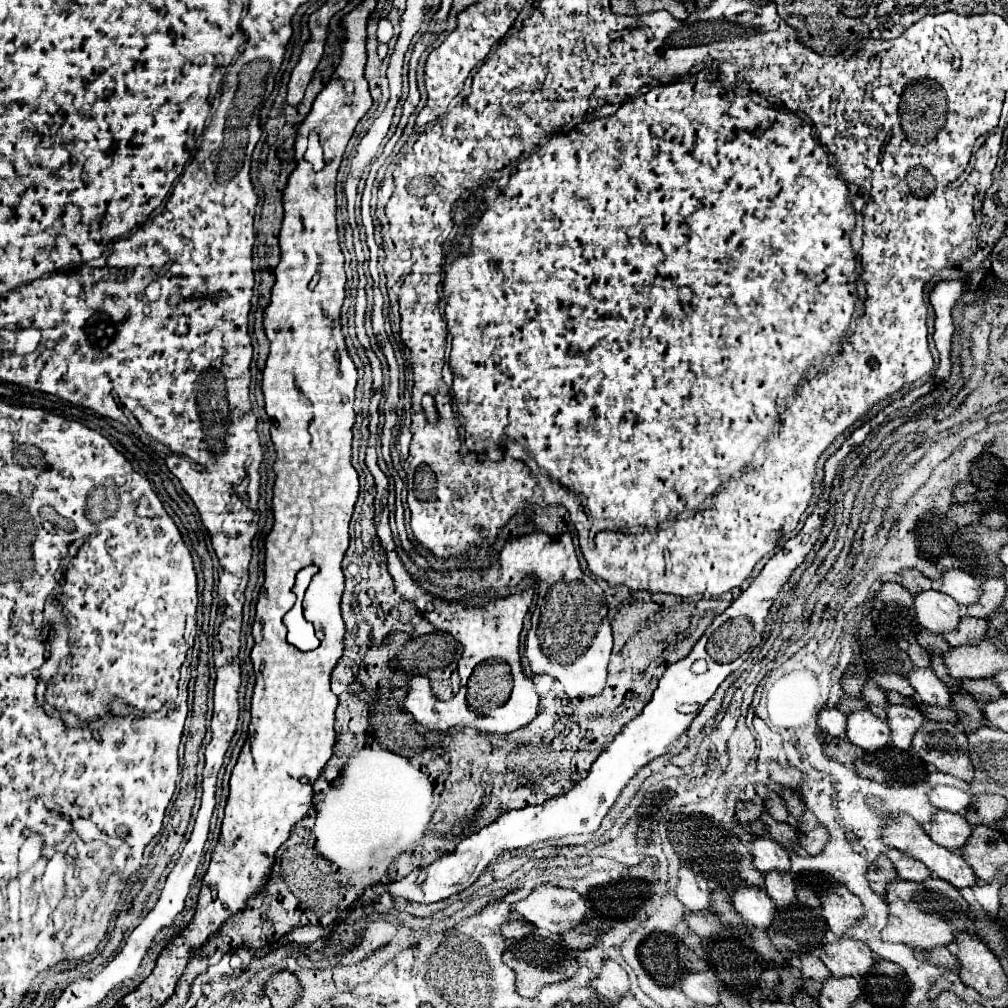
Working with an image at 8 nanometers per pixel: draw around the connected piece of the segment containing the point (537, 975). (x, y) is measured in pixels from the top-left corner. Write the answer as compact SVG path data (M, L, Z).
M530 933L520 941L508 945L502 955L502 961L516 973L516 991L528 999L534 999L546 983L558 983L566 977L572 977L578 967L574 951L568 953L566 947L562 947L554 937L546 937L542 933Z

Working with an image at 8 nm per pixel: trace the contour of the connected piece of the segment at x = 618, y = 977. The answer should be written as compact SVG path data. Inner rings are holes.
M612 959L602 963L600 973L592 979L592 985L598 989L598 993L602 993L606 999L610 999L612 1003L618 1003L618 999L628 991L630 987L630 979L626 975L626 971Z

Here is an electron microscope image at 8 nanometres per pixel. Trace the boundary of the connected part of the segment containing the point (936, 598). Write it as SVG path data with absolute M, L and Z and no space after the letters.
M928 589L914 595L914 611L920 625L932 633L942 633L958 627L962 607L940 591Z

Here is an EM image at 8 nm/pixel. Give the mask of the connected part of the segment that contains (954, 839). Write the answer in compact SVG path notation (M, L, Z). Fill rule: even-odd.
M938 809L932 815L928 835L938 845L944 845L946 849L960 849L966 843L970 831L972 827L968 825L968 821L962 815Z

